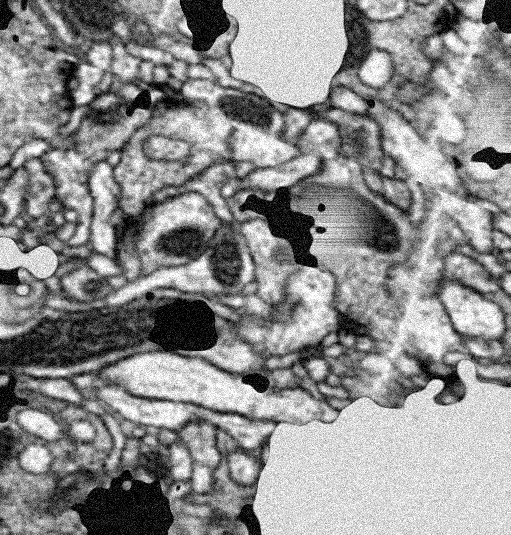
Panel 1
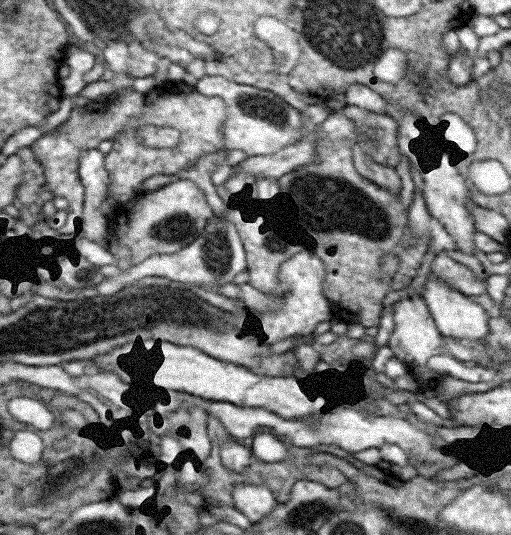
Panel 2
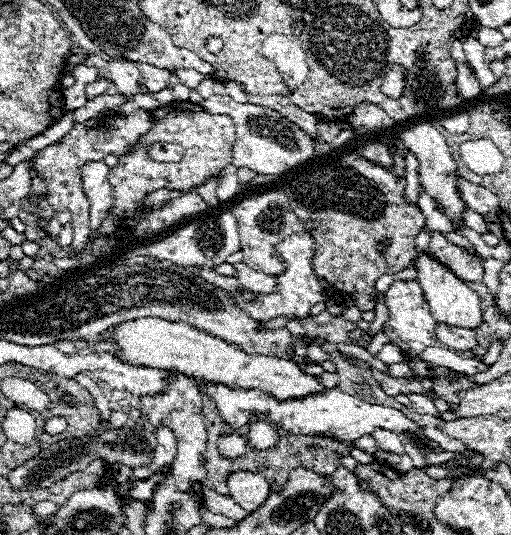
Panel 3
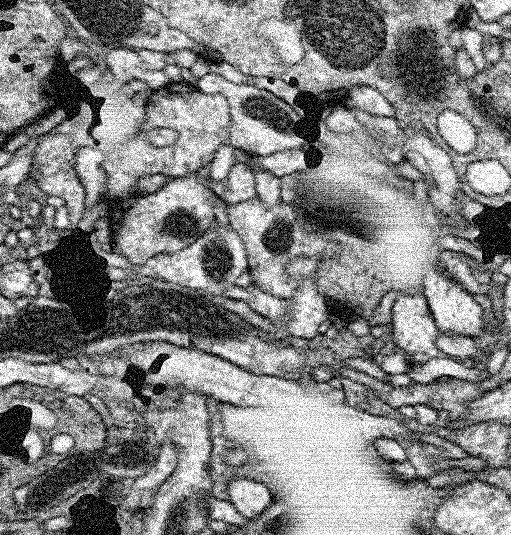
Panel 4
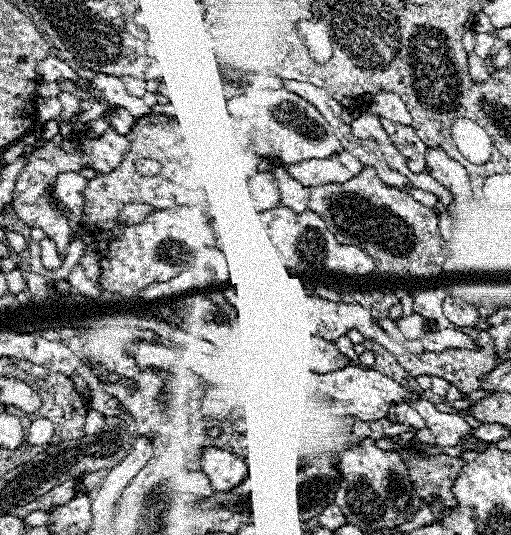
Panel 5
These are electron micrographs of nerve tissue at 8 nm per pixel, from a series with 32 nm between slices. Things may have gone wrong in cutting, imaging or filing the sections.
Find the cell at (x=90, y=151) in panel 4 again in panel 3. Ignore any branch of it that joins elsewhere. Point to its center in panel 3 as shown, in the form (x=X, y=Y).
(x=101, y=195)

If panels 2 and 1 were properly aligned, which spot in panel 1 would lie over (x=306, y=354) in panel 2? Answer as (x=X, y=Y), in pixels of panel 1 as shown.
(x=315, y=366)

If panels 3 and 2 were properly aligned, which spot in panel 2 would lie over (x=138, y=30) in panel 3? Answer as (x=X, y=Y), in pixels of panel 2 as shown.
(x=133, y=15)

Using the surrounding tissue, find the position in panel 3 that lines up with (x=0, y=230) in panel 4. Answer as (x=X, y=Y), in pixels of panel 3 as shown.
(x=5, y=245)

